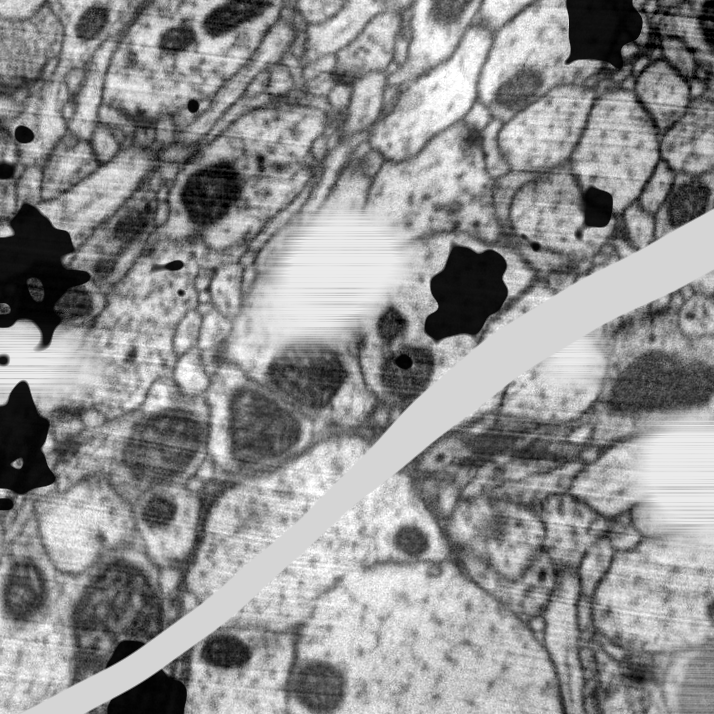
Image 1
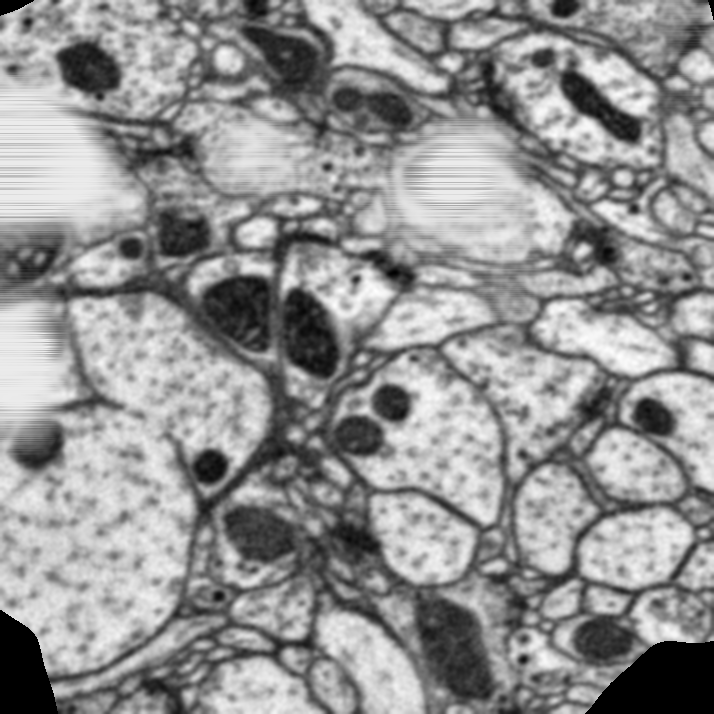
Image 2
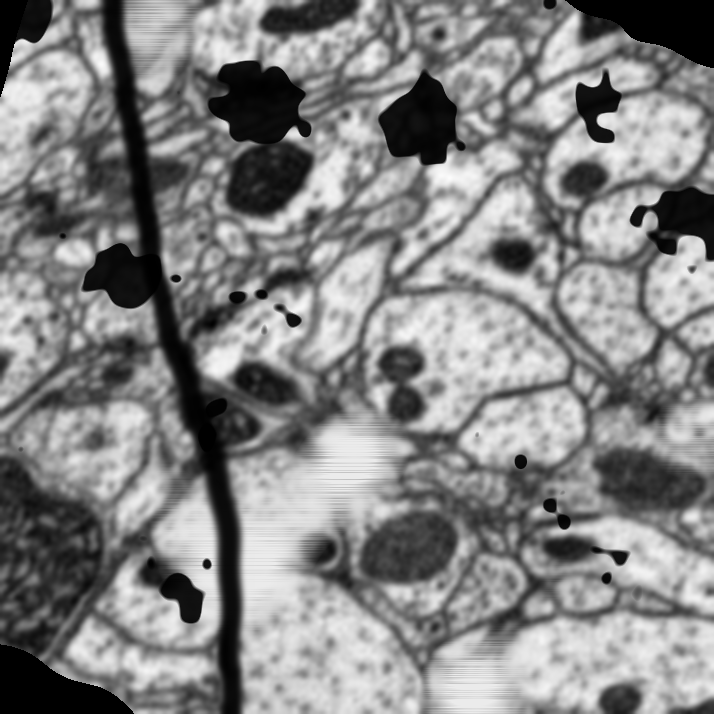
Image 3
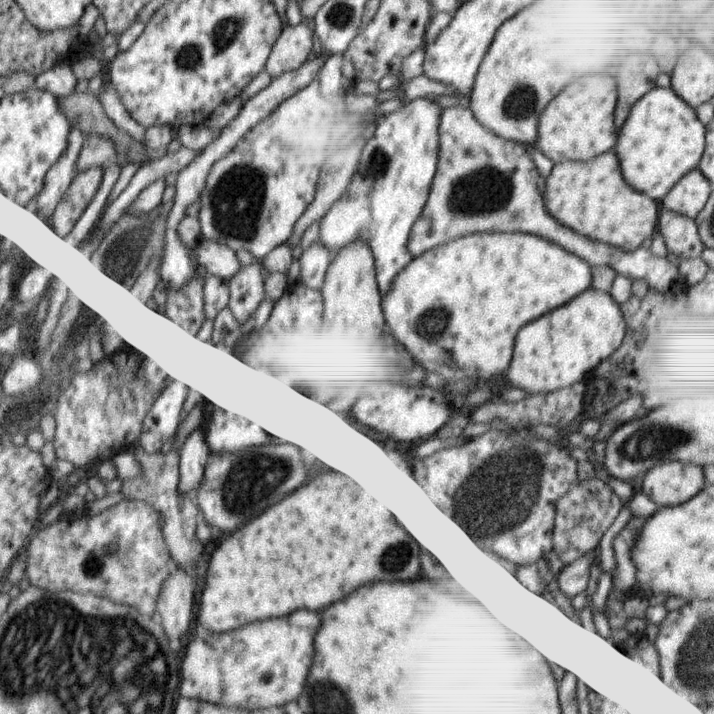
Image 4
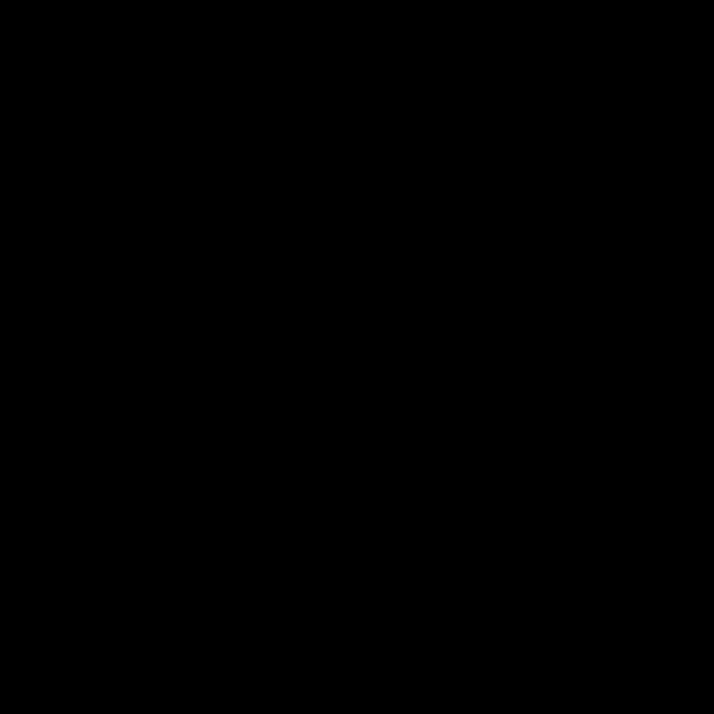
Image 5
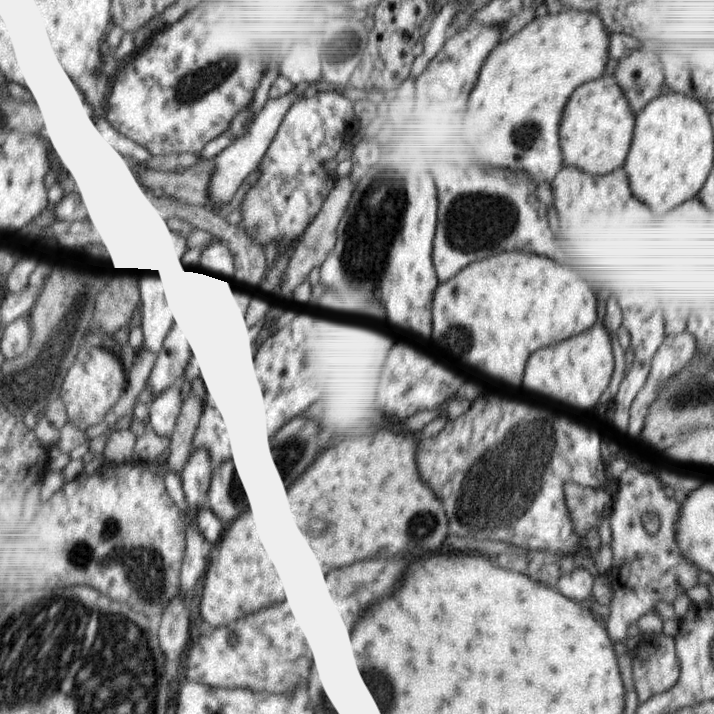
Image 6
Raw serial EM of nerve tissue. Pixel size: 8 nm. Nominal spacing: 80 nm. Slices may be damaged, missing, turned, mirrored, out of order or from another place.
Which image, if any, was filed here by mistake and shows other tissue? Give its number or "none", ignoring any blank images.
none

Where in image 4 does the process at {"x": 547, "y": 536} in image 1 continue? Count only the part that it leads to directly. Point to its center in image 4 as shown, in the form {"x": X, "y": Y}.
{"x": 582, "y": 515}

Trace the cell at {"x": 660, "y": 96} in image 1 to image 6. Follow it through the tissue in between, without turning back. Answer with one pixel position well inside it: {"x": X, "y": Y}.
{"x": 712, "y": 76}

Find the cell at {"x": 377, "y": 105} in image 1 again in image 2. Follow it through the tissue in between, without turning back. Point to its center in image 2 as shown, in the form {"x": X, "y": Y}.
{"x": 548, "y": 283}

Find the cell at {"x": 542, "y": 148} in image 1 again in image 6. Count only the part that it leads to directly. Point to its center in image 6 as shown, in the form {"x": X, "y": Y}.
{"x": 596, "y": 131}

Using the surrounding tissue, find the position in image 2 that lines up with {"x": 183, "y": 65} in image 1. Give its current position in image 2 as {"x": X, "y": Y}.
{"x": 559, "y": 104}

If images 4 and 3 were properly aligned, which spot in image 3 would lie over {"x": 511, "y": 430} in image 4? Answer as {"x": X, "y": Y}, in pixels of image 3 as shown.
{"x": 446, "y": 489}

